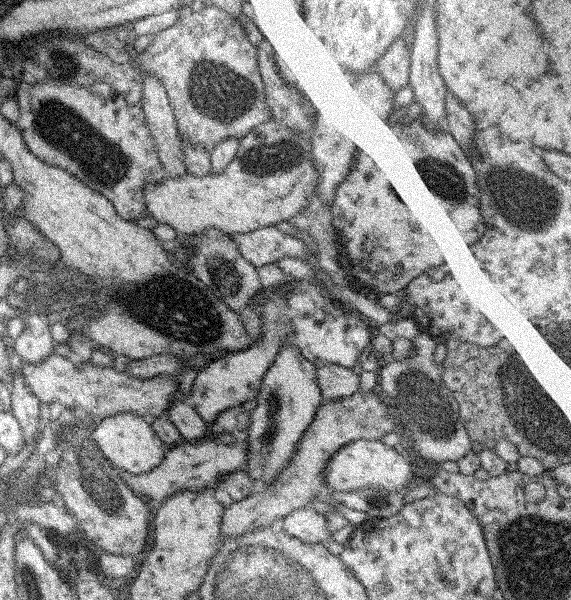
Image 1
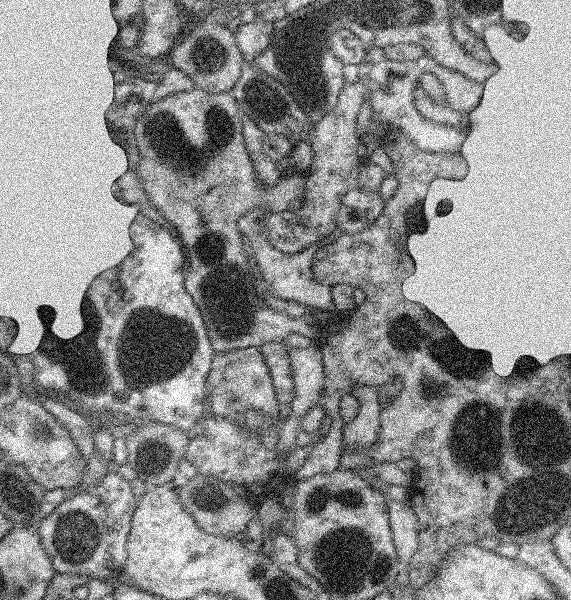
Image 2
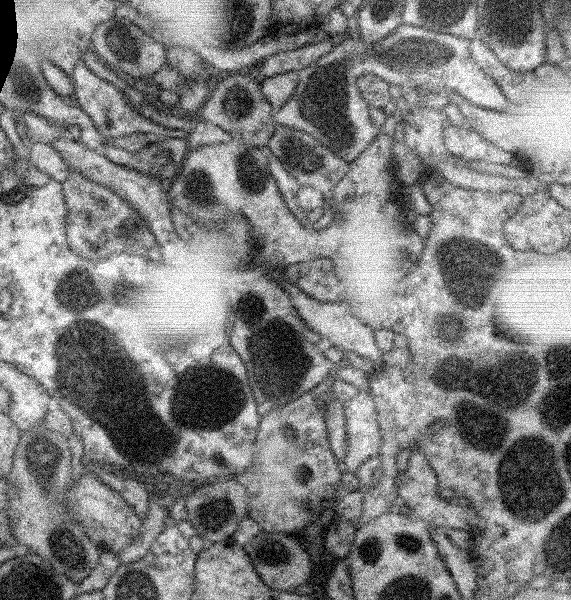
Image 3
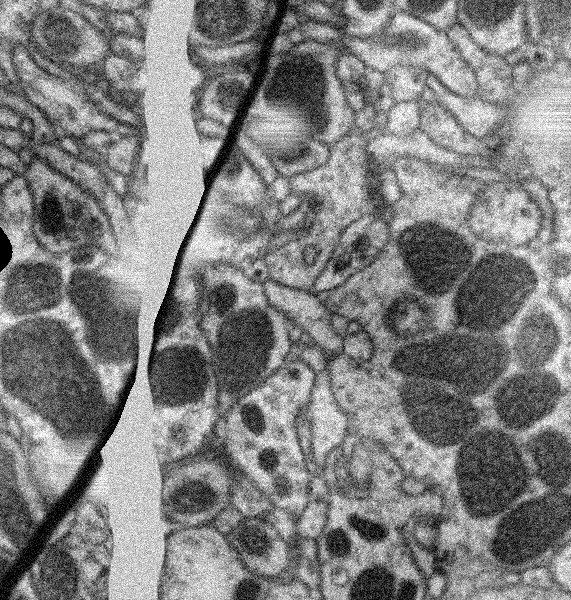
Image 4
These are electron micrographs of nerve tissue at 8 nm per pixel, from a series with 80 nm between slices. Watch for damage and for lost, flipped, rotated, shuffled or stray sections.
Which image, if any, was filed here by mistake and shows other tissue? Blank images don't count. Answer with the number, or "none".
1

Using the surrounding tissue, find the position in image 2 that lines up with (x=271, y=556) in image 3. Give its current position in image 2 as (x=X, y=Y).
(x=212, y=503)

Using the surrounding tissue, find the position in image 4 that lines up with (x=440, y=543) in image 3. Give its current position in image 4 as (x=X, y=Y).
(x=405, y=531)

